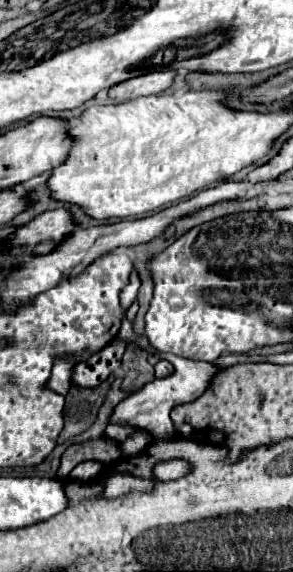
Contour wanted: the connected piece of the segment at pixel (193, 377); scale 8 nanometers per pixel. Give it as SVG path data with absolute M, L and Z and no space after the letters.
M124 319L120 328L118 338L127 343L133 343L143 348L148 353L156 353L161 359L169 360L173 366L175 366L175 372L167 378L161 378L161 380L153 380L149 384L145 384L139 392L135 392L133 396L121 400L111 418L109 418L109 424L119 424L119 426L133 426L137 430L143 430L143 432L149 432L155 440L161 438L173 438L173 420L169 418L169 412L173 406L177 404L185 404L185 402L193 402L199 394L205 392L205 388L209 386L211 378L219 372L213 364L209 362L195 362L195 360L187 360L187 358L181 358L181 356L173 356L171 353L164 353L155 350L148 341L146 336L139 336L135 334L133 330L133 323Z

